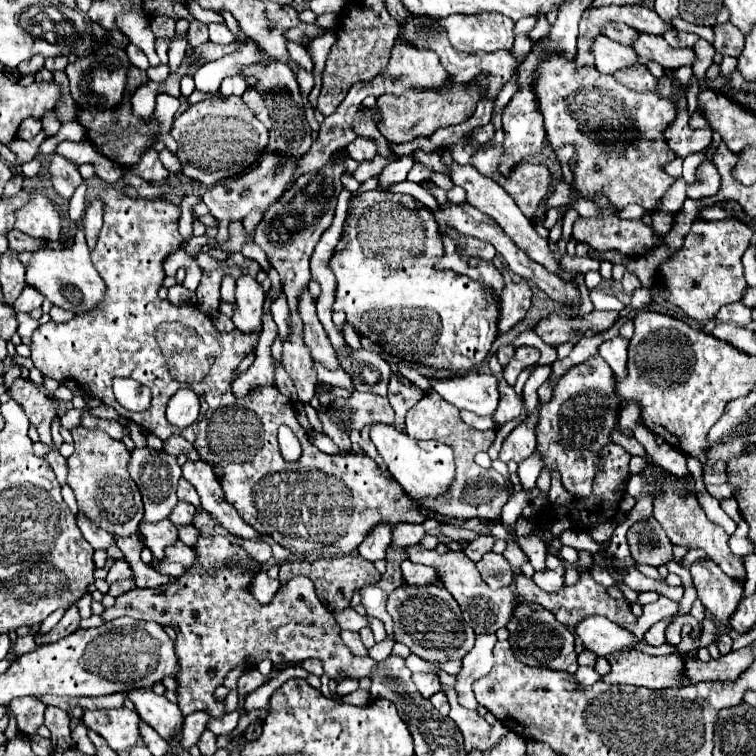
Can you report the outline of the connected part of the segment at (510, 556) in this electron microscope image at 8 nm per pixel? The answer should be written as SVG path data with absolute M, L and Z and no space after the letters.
M508 538L506 544L508 544L508 546L506 546L506 550L504 550L504 558L510 562L510 566L512 566L514 570L520 570L520 566L526 564L528 558L524 556L524 552L520 550L520 546L518 546L512 538Z

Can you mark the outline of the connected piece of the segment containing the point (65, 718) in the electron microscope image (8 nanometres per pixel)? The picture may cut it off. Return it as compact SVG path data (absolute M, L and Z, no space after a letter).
M46 708L46 726L52 732L52 744L54 744L54 752L60 752L60 740L70 738L70 716L68 714L60 714L60 708Z

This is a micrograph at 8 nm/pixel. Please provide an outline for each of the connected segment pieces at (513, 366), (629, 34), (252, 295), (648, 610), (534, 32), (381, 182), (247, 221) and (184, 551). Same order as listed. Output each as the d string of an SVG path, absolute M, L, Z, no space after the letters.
M530 346L516 348L514 358L512 358L512 360L504 366L504 370L502 370L504 380L506 380L510 386L514 386L514 384L516 384L516 378L518 378L518 374L520 374L522 370L526 370L526 368L530 368L530 366L538 363L539 354L536 348L530 348Z
M606 22L602 34L626 46L630 46L636 40L636 30L632 30L628 24L622 24L622 22Z
M242 274L236 278L236 302L232 322L242 332L256 332L262 328L262 308L264 306L264 290L256 278Z
M660 596L658 602L644 606L642 616L634 624L620 624L620 626L624 626L626 630L629 630L635 636L638 636L639 639L642 639L644 634L646 634L646 630L652 624L656 624L658 620L664 620L668 616L674 616L676 612L678 612L678 602L672 602L672 600L664 598L664 596Z
M536 14L536 26L526 34L528 40L532 42L532 50L550 34L550 24L546 20L546 14Z
M402 156L398 158L396 162L388 164L382 174L378 176L378 188L380 190L388 190L392 184L398 184L398 182L404 182L406 180L406 174L410 172L414 164L414 158L412 156Z
M252 210L252 212L242 220L242 224L244 224L246 230L248 230L248 234L254 234L254 226L260 222L260 218L264 218L264 214L266 214L266 210Z
M178 540L176 544L168 546L166 558L160 560L160 564L152 564L152 562L150 562L150 566L152 566L156 572L164 574L164 576L176 578L176 576L184 574L184 568L188 568L188 566L194 562L194 558L196 558L196 556L194 556L194 550Z

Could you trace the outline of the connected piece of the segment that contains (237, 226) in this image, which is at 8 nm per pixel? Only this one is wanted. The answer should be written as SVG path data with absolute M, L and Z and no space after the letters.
M240 222L230 224L230 240L224 244L216 244L218 250L228 250L228 252L240 252L240 248L246 242L246 230Z

